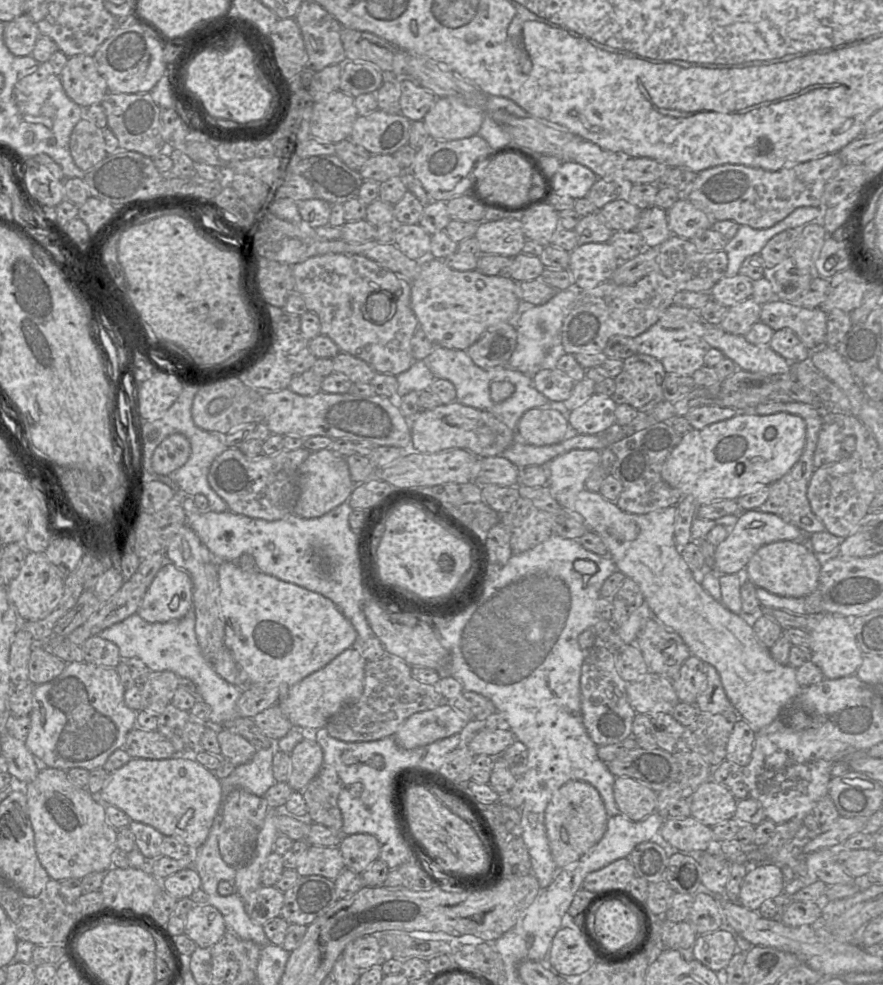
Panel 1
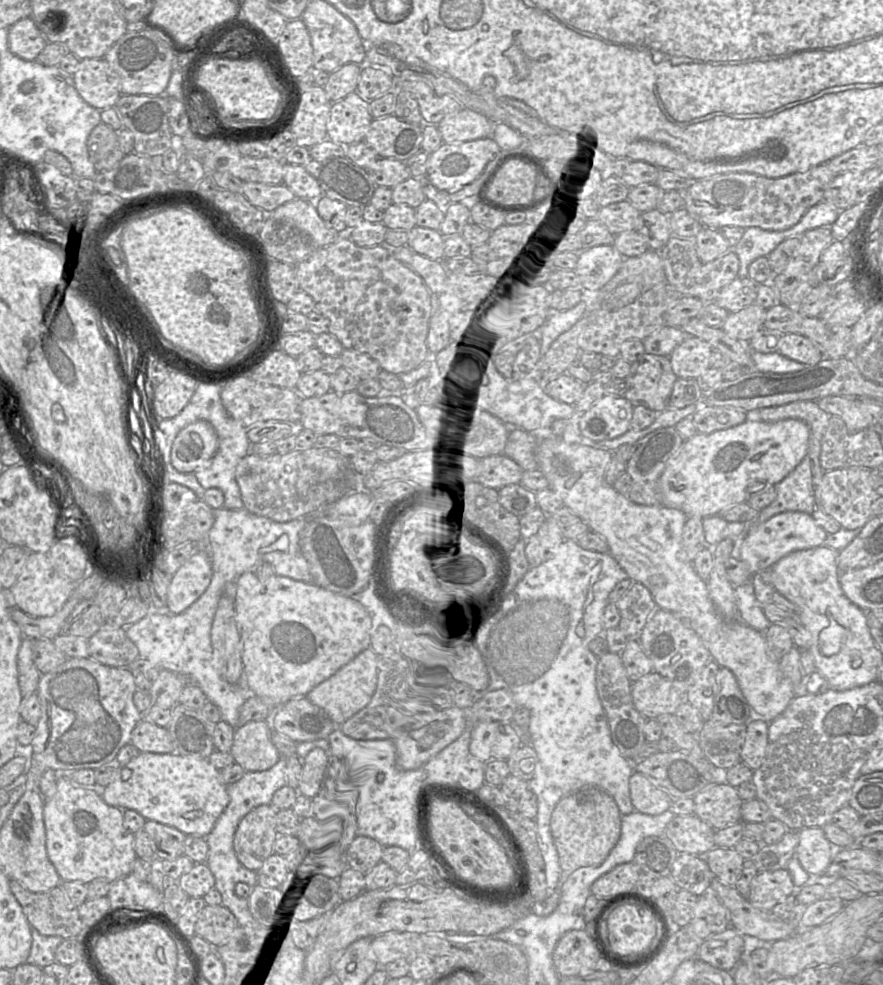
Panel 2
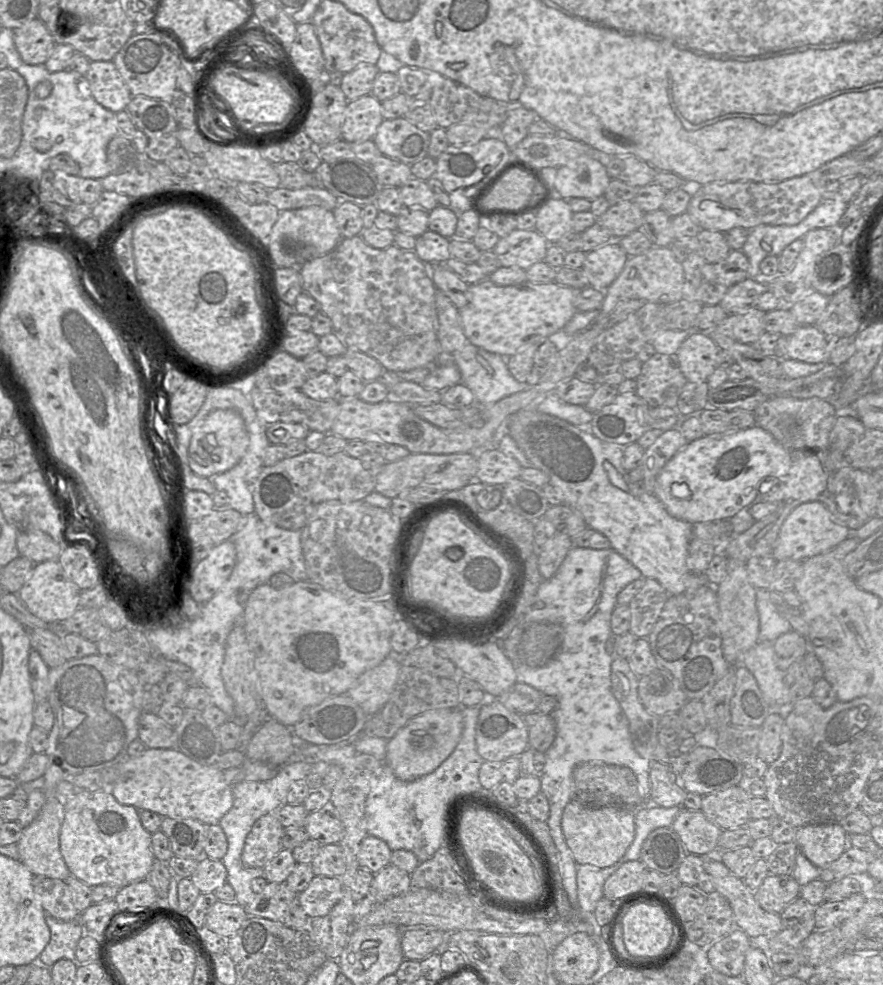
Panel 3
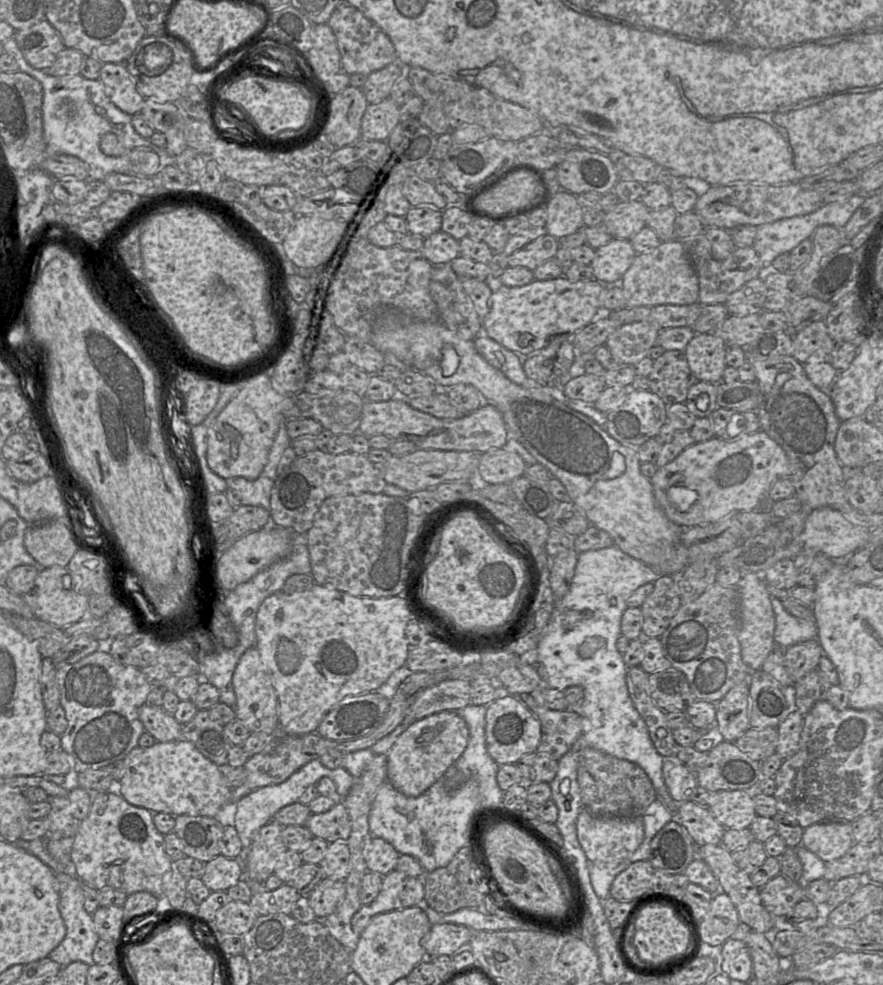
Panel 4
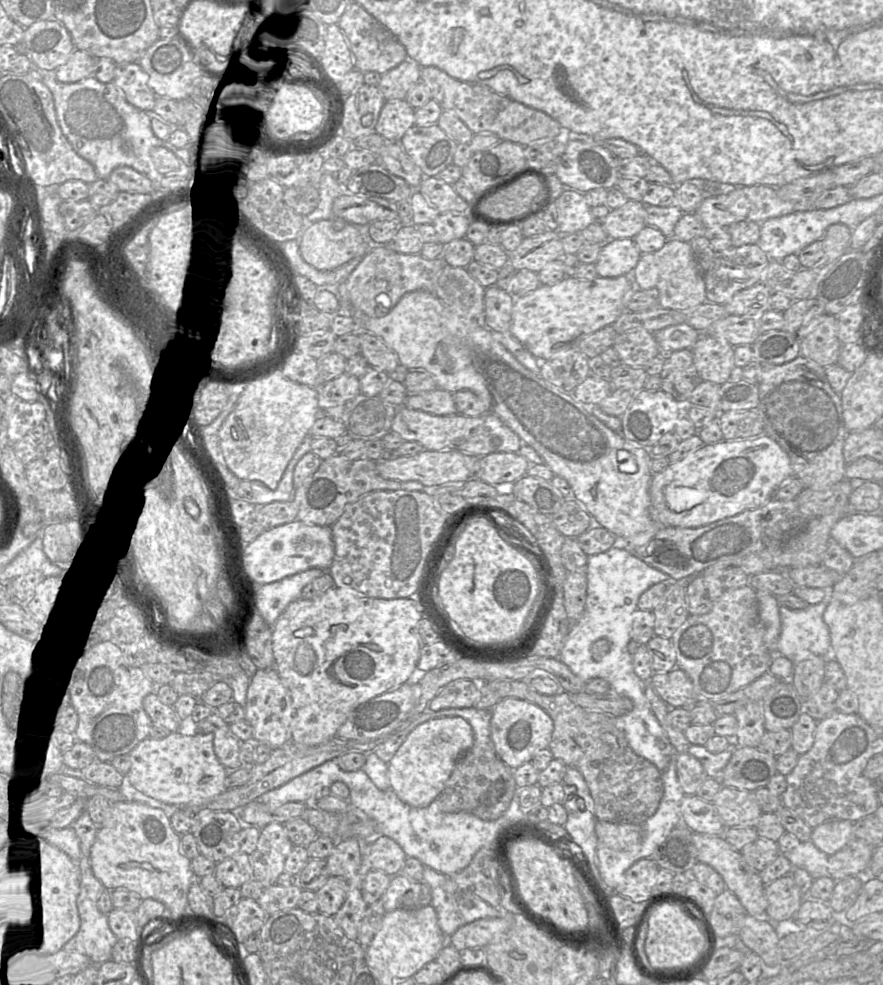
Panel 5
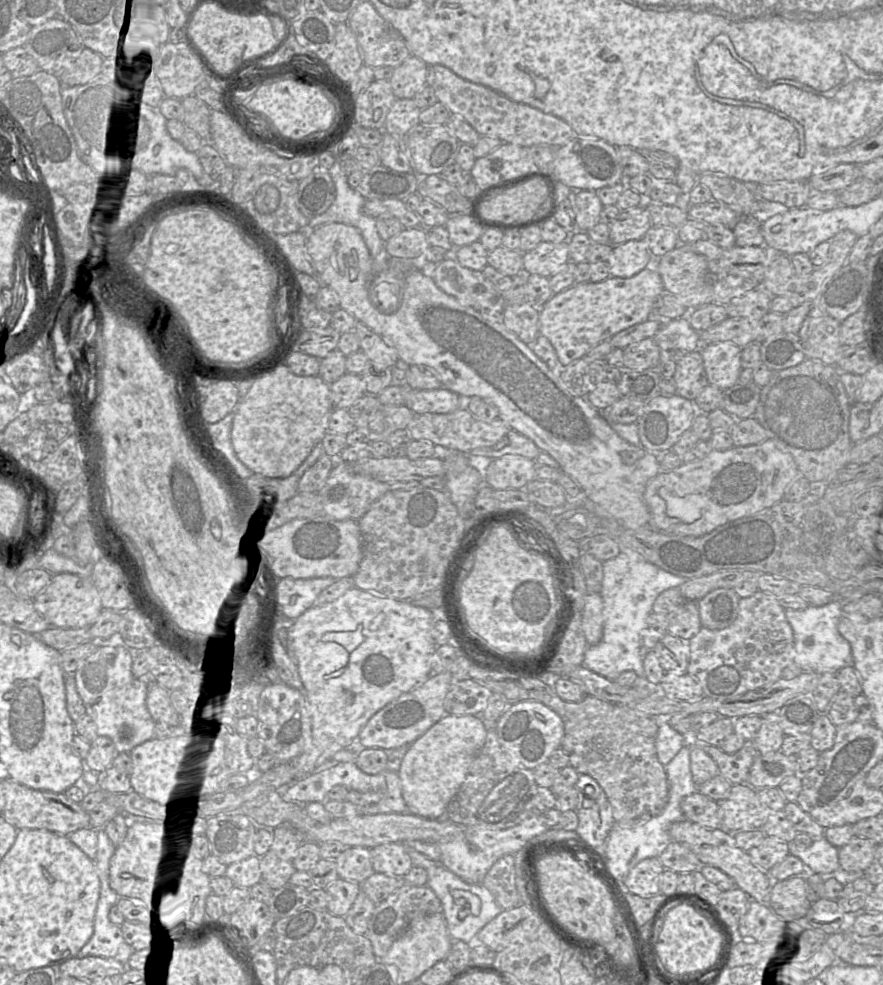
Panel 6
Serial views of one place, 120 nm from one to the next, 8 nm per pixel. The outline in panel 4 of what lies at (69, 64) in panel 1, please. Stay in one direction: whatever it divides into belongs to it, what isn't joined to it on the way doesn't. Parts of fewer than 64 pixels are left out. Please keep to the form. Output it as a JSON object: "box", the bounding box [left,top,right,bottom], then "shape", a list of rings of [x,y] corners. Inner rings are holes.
{"box":[99,63,144,115],"shape":[[[104,63],[99,79],[104,84],[106,95],[119,109],[129,115],[140,113],[144,98],[137,91],[125,63]]]}

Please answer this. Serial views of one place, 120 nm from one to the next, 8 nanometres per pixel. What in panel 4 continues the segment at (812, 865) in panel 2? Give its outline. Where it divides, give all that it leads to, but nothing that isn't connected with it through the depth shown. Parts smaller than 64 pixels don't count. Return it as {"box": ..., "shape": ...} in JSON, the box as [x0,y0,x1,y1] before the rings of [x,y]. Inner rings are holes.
{"box":[801,822,855,863],"shape":[[[821,822],[804,829],[801,845],[825,863],[841,858],[855,843],[849,822]]]}

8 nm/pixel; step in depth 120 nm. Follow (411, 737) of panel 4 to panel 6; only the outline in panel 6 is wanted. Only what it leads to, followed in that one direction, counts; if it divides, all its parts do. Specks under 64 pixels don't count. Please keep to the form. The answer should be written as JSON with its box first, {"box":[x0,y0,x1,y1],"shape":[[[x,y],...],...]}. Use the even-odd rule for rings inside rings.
{"box":[397,714,487,819],"shape":[[[446,714],[410,744],[397,773],[409,813],[429,819],[444,818],[449,802],[484,745],[487,732],[481,716]]]}

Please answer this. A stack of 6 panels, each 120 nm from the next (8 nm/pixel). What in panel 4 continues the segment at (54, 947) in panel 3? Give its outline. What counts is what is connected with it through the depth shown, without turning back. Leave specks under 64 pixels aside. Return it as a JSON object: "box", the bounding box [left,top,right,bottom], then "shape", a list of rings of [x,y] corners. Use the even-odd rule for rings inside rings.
{"box":[48,872,100,967],"shape":[[[55,872],[55,876],[59,882],[59,911],[66,927],[66,935],[62,942],[50,952],[48,957],[63,967],[75,961],[92,965],[94,964],[93,950],[100,937],[96,932],[92,914],[84,908],[82,882],[75,875],[69,873]]]}

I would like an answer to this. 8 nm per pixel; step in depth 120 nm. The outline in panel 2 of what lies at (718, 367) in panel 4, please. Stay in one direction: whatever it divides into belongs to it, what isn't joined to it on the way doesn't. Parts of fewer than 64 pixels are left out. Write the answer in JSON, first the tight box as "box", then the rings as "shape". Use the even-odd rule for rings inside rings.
{"box":[669,337,713,379],"shape":[[[688,337],[669,356],[674,373],[678,378],[699,379],[711,367],[713,350],[708,342]]]}

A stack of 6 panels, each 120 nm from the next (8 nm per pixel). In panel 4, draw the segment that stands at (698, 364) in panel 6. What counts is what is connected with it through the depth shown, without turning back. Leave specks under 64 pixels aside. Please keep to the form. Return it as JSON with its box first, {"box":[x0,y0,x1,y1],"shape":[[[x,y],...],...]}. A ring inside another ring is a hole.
{"box":[649,351,698,406],"shape":[[[665,351],[654,360],[649,380],[649,391],[667,406],[684,403],[689,388],[698,382],[689,368],[684,351]]]}

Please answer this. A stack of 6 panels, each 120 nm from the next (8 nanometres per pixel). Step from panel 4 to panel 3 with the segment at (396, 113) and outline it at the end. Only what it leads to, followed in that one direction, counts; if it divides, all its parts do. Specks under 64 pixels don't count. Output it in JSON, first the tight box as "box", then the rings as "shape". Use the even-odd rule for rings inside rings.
{"box":[342,93,383,142],"shape":[[[371,93],[348,101],[342,127],[342,139],[348,142],[373,139],[383,119],[381,101]]]}

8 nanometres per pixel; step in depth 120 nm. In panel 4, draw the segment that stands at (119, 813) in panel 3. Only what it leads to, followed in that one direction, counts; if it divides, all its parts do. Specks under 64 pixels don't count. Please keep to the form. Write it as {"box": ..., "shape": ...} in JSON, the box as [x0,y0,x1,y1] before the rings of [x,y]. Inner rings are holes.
{"box":[70,785,174,897],"shape":[[[116,785],[113,789],[106,792],[93,793],[90,811],[85,819],[80,823],[77,833],[74,836],[73,845],[70,853],[70,860],[72,861],[72,874],[75,875],[82,883],[86,883],[91,887],[101,891],[104,889],[113,889],[124,892],[126,895],[130,895],[135,892],[146,891],[150,892],[158,897],[163,896],[163,877],[165,873],[174,868],[174,862],[167,855],[164,848],[164,835],[161,834],[154,825],[153,812],[150,810],[134,806],[128,803],[116,790]]]}

